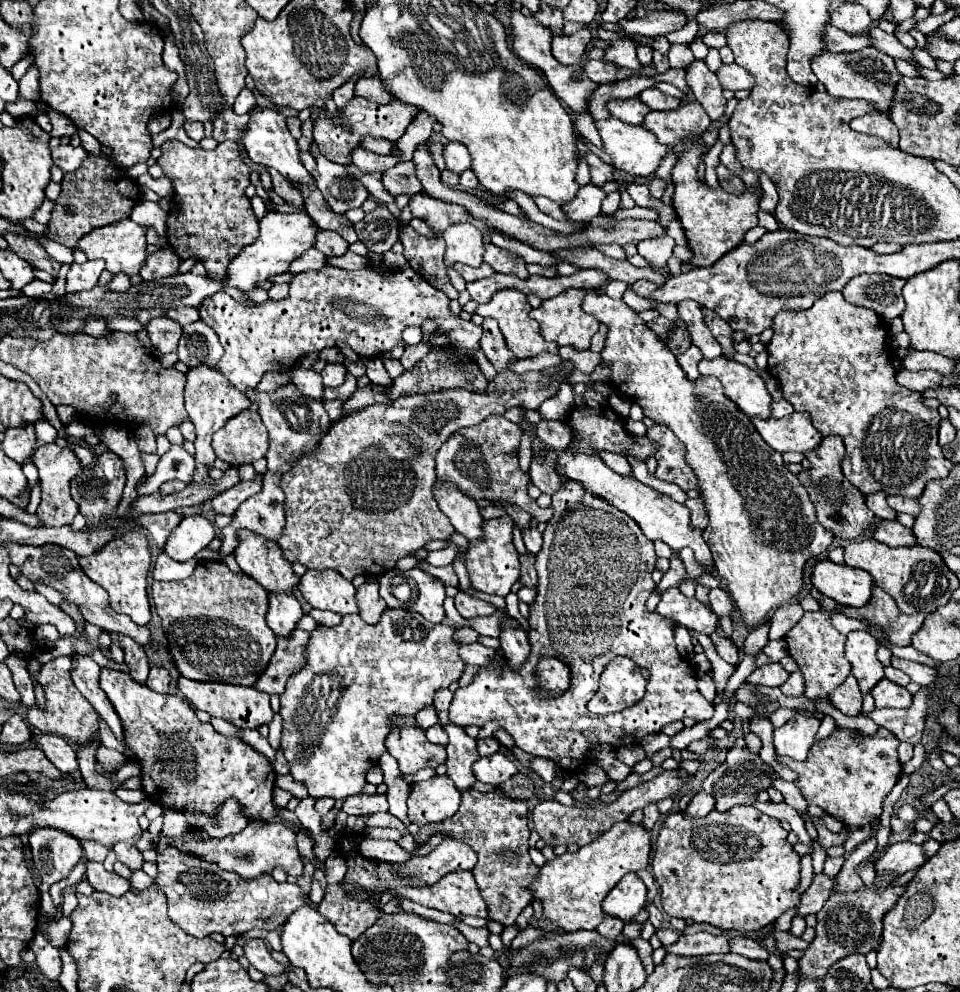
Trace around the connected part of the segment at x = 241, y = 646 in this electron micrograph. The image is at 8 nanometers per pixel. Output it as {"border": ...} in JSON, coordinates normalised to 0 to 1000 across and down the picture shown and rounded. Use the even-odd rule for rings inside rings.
{"border":[[[231,566],[210,568],[190,586],[158,588],[160,612],[175,644],[175,660],[190,682],[265,693],[288,654],[288,640],[275,624],[279,598],[260,582],[242,578]]]}

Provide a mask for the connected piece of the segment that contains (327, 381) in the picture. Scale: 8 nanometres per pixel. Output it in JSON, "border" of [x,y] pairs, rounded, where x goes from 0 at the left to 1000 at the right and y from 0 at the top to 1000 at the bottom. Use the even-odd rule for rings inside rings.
{"border":[[[340,368],[338,372],[335,372],[335,386],[338,386],[338,390],[352,390],[352,388],[356,388],[356,384],[358,384],[358,376],[360,376],[360,370],[358,368]]]}

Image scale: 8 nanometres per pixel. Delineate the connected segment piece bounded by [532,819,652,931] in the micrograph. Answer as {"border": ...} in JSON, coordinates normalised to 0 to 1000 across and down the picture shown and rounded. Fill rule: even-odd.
{"border":[[[646,828],[640,830],[633,838],[623,842],[617,850],[604,854],[600,860],[588,860],[585,864],[577,864],[569,868],[563,876],[560,886],[554,890],[556,904],[560,904],[567,912],[567,922],[556,934],[567,939],[575,939],[577,934],[585,934],[590,939],[602,936],[619,936],[627,928],[627,906],[631,900],[656,878],[669,878],[675,874],[675,866],[679,860],[679,838],[669,830]]]}

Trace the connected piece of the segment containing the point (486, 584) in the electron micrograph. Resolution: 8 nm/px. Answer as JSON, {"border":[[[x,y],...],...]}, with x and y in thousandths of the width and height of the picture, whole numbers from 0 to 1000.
{"border":[[[521,521],[521,523],[510,523],[504,527],[504,543],[496,545],[490,549],[485,555],[485,574],[490,580],[492,590],[498,596],[504,598],[515,598],[521,602],[527,602],[531,598],[531,592],[540,586],[542,582],[542,568],[540,568],[540,555],[533,547],[533,531],[535,525],[531,521]]]}

